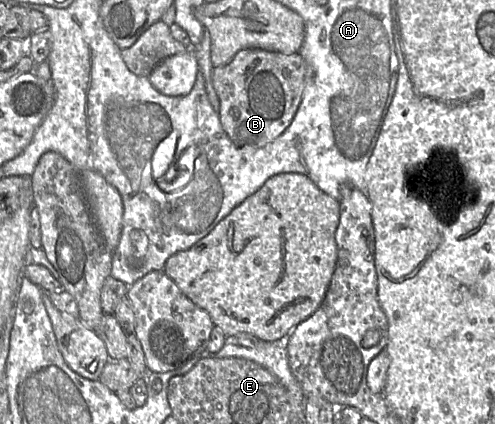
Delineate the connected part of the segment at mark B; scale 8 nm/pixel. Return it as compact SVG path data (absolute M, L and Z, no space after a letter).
M243 49L227 64L213 67L212 84L219 100L220 123L238 148L262 148L274 141L292 123L302 100L306 63L299 53L282 54L262 49Z

